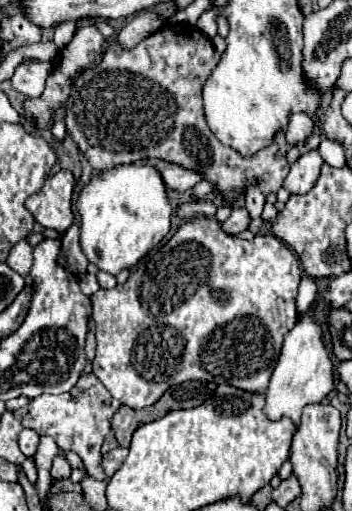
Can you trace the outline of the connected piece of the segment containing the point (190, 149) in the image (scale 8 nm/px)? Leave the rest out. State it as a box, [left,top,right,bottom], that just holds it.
[67,25,289,199]

